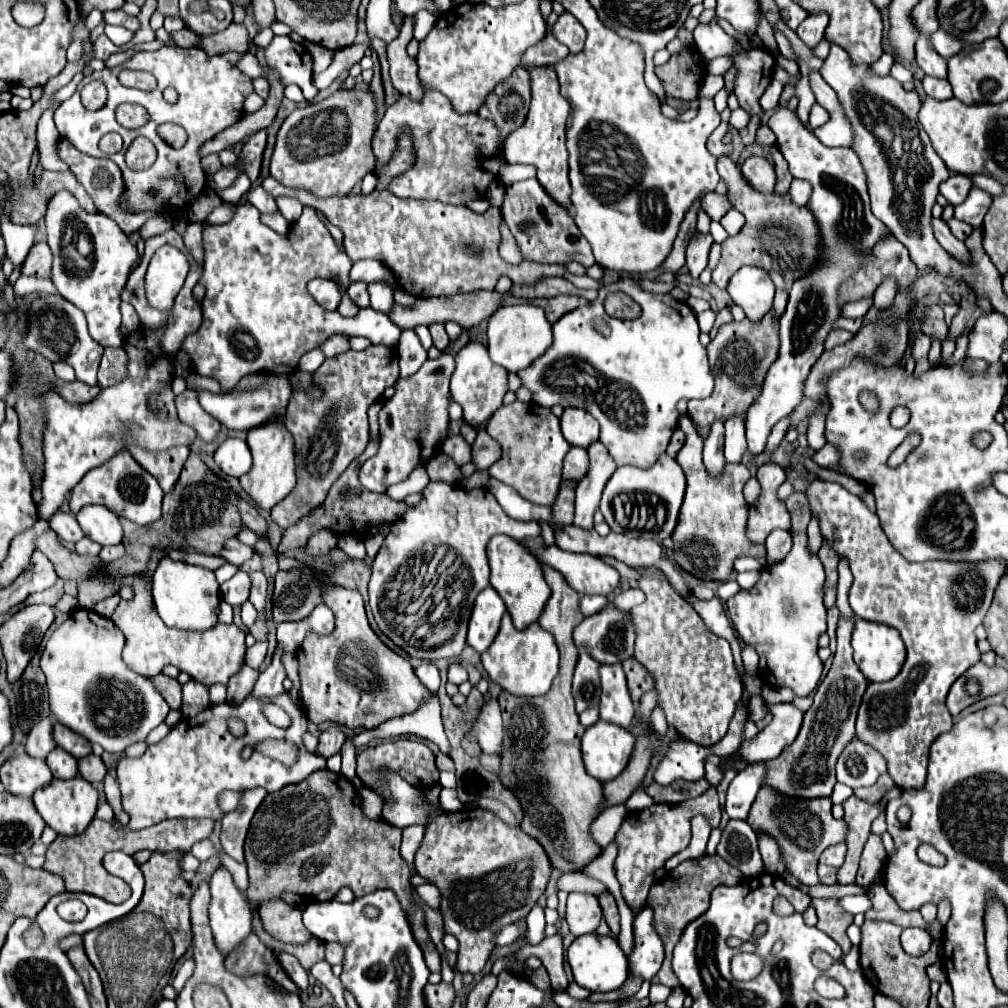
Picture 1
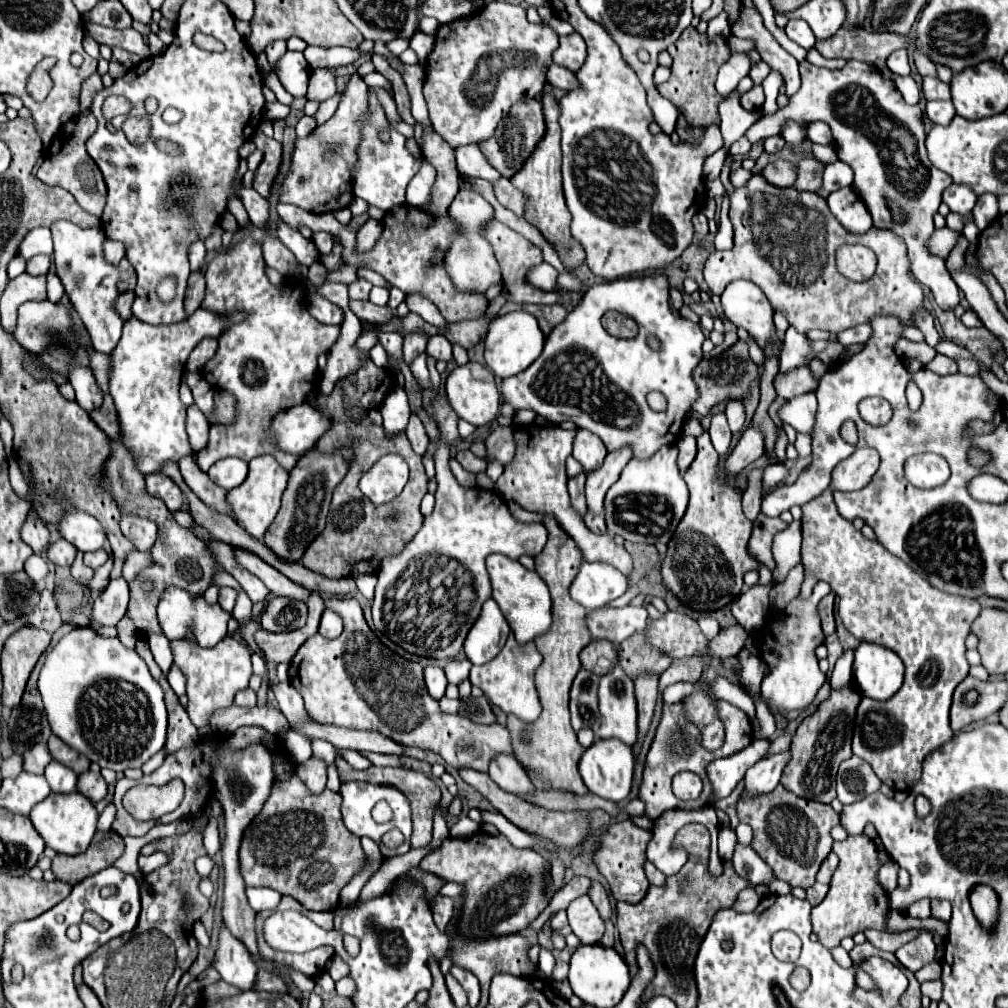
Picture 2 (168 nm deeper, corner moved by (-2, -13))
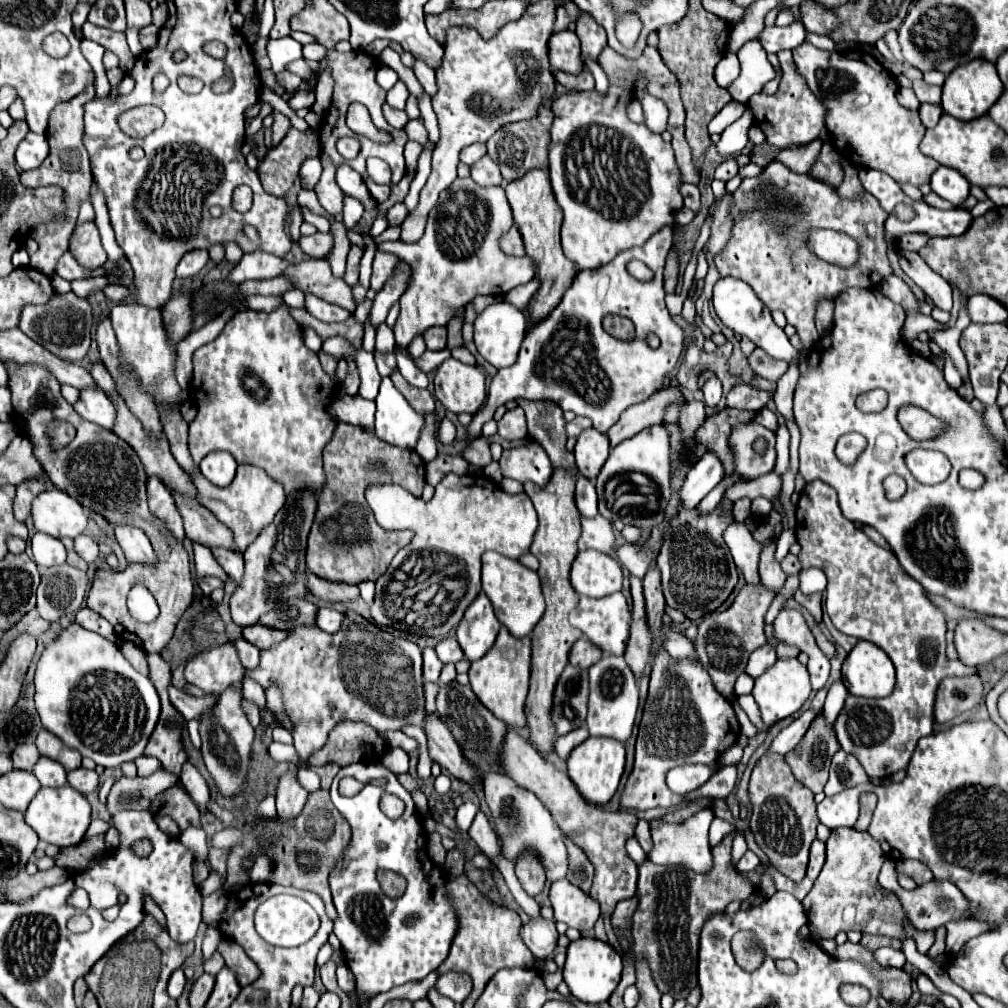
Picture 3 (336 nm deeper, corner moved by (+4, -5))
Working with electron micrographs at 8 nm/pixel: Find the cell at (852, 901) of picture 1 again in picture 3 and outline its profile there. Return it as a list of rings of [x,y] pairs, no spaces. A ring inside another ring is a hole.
[[[950,920],[944,924],[946,928],[946,942],[948,942],[948,952],[958,952],[968,938],[974,938],[976,934],[984,932],[986,926],[976,922],[976,920]]]

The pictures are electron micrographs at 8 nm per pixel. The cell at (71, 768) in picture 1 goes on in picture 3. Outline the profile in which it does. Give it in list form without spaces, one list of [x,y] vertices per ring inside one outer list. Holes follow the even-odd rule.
[[[42,756],[34,768],[32,768],[34,776],[40,780],[42,786],[52,786],[52,788],[58,788],[58,786],[64,786],[66,784],[66,770],[64,766],[60,766],[56,760],[52,758],[46,758]]]

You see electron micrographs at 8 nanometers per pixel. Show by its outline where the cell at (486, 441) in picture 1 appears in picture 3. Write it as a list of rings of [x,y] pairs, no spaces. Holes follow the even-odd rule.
[[[518,406],[514,410],[508,410],[502,420],[498,420],[498,434],[504,440],[522,440],[526,438],[526,418],[524,418],[524,410],[520,410]]]

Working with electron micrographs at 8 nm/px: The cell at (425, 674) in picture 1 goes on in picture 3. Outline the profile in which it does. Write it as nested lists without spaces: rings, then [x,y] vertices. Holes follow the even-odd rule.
[[[426,648],[426,650],[422,650],[422,654],[424,654],[424,680],[426,682],[438,682],[442,662],[438,660],[434,648]]]

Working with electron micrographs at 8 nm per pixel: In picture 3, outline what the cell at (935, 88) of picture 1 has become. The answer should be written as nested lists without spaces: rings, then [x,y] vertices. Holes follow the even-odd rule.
[[[928,102],[920,104],[920,120],[922,120],[922,124],[924,124],[926,128],[936,126],[936,122],[940,120],[940,116],[942,116],[942,106],[928,104]]]

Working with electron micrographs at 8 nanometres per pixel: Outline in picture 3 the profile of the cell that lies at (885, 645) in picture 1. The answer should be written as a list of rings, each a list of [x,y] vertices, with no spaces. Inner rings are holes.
[[[860,640],[842,666],[844,684],[854,696],[884,698],[894,690],[894,664],[888,654],[872,642]]]

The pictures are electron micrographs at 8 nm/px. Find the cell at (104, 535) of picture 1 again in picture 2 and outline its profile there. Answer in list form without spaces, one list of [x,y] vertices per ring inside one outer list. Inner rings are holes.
[[[70,510],[70,514],[64,514],[58,522],[58,532],[80,552],[100,550],[106,542],[102,524],[94,516],[82,514],[82,510]]]

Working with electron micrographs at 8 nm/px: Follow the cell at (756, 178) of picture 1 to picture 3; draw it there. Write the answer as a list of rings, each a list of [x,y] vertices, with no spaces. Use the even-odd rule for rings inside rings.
[[[814,140],[814,142],[804,144],[804,146],[784,148],[784,150],[780,150],[776,154],[776,160],[782,162],[782,164],[786,164],[790,170],[794,170],[798,174],[806,174],[812,168],[812,164],[814,164],[820,148],[822,148],[820,140]]]

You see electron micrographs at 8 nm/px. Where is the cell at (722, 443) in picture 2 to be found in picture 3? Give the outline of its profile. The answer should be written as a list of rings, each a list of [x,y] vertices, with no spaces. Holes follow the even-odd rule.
[[[718,378],[708,380],[708,382],[704,384],[702,392],[704,392],[704,402],[706,402],[706,406],[712,408],[712,410],[716,410],[718,402],[720,402],[720,398],[722,398],[722,384],[720,384],[720,380],[718,380]]]

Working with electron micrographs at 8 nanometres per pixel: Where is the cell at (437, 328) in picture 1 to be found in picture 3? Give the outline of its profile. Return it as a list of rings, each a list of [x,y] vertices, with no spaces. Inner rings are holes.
[[[434,326],[424,332],[424,340],[428,350],[444,350],[446,348],[446,328],[444,326]]]

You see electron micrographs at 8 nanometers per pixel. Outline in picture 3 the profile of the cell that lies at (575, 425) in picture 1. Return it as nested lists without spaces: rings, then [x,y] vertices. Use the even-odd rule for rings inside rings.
[[[586,428],[574,446],[574,456],[576,456],[576,466],[580,470],[582,476],[594,480],[602,468],[602,464],[606,462],[610,452],[610,444],[608,438],[604,434],[600,434],[594,428]]]

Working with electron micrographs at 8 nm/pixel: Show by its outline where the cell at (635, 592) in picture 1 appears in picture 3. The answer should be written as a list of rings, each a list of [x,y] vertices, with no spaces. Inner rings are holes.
[[[616,592],[612,596],[604,596],[604,598],[580,598],[580,604],[570,612],[570,624],[578,630],[582,630],[582,634],[596,646],[600,646],[604,652],[614,654],[614,656],[622,656],[624,654],[624,646],[628,640],[628,628],[630,628],[630,606],[626,602],[626,598],[622,596],[622,592]]]

